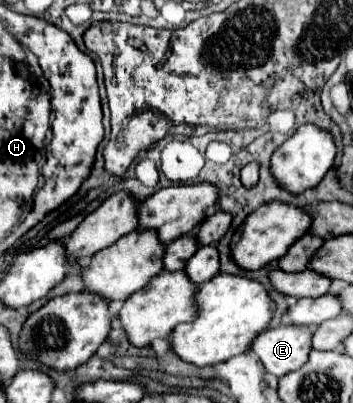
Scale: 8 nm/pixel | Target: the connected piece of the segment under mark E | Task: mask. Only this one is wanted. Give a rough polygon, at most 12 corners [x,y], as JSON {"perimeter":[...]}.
{"perimeter":[[280,325],[250,347],[270,375],[308,361],[312,329]]}

